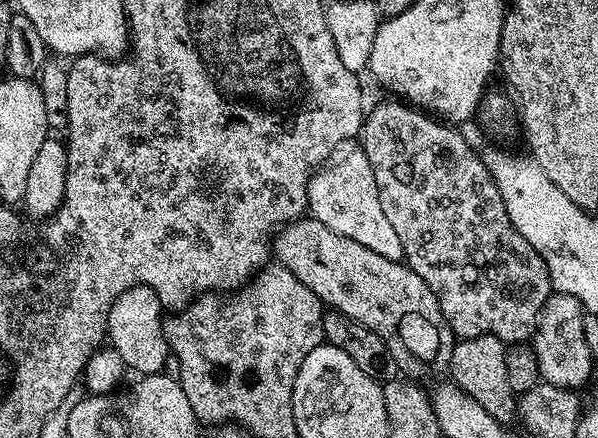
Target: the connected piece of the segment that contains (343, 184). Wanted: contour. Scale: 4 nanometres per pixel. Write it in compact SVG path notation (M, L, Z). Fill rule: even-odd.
M363 149L347 150L331 164L315 171L309 180L308 210L311 217L326 224L326 228L334 228L338 236L350 236L350 240L358 240L358 244L370 248L370 252L378 252L378 256L386 256L386 260L399 262L404 257L404 249L398 240L398 232L394 232L386 212L382 212L378 184L374 184L374 168L370 168L370 160Z

